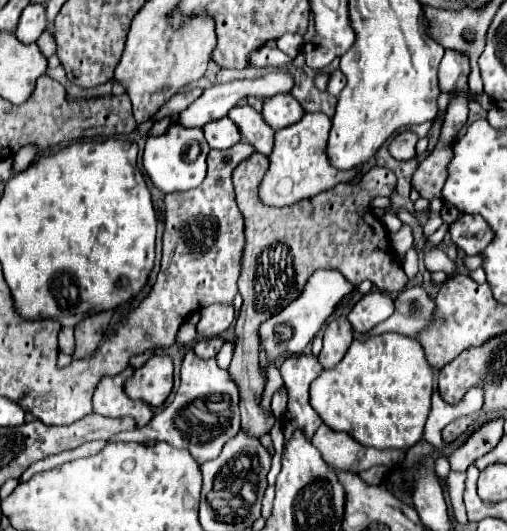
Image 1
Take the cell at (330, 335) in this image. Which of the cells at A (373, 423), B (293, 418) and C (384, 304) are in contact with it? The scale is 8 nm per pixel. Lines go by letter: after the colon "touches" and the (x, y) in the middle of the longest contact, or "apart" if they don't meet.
A: touches (342, 356)
B: touches (319, 363)
C: touches (350, 325)

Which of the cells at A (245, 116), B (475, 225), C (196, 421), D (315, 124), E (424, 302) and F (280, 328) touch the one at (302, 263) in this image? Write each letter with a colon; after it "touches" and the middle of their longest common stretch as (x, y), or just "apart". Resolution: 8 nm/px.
A: touches (261, 152)
B: apart
C: touches (239, 395)
D: touches (293, 203)
E: touches (402, 290)
F: touches (298, 296)

